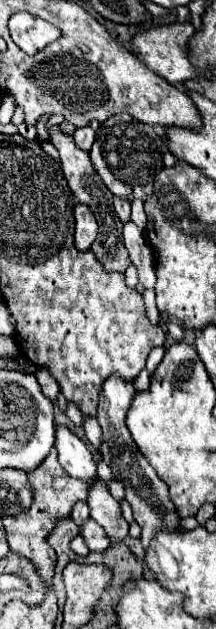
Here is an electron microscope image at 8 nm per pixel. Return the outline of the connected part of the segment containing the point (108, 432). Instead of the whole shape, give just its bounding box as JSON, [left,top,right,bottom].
[97,376,199,550]

